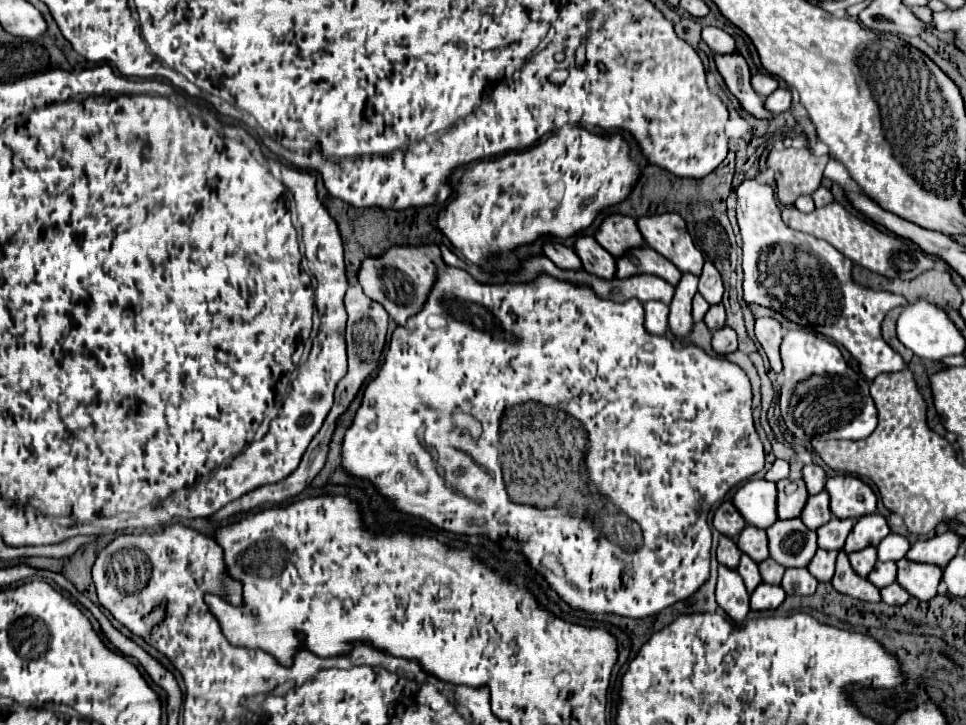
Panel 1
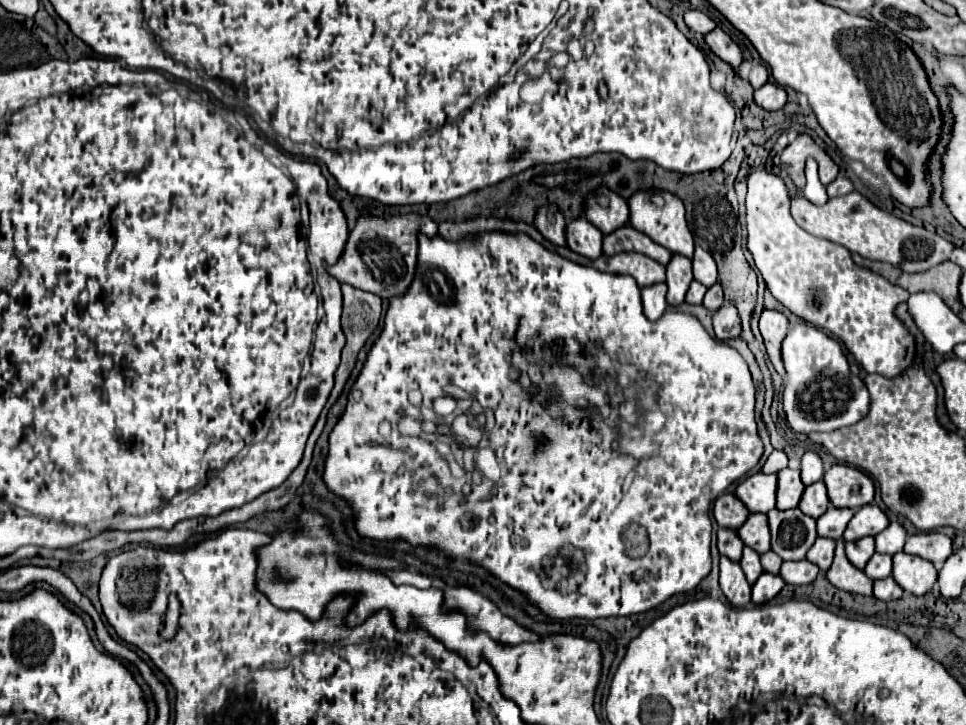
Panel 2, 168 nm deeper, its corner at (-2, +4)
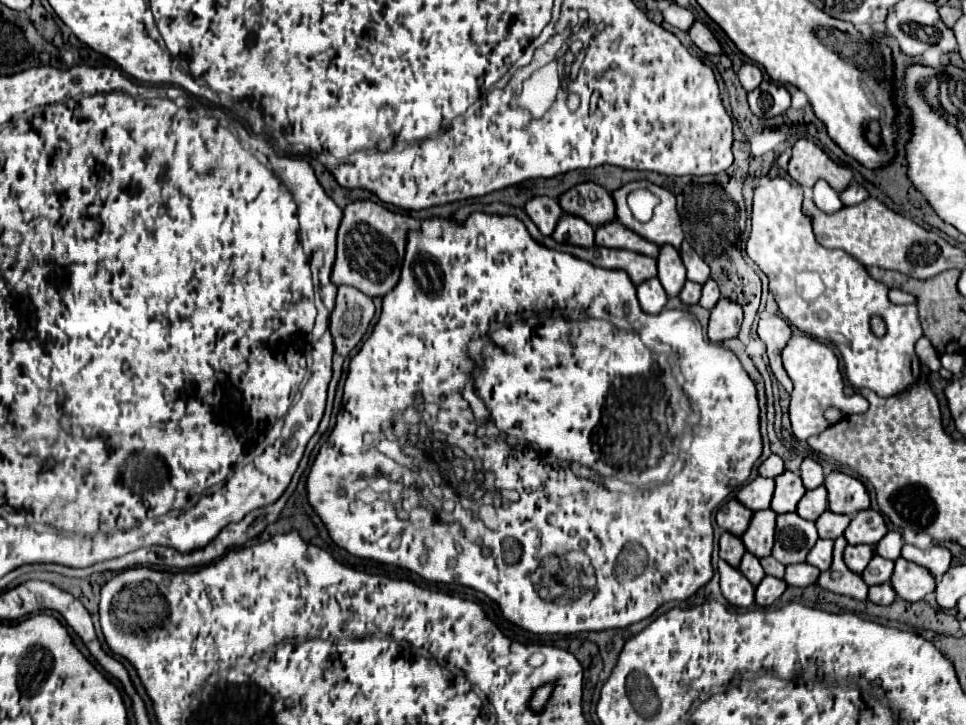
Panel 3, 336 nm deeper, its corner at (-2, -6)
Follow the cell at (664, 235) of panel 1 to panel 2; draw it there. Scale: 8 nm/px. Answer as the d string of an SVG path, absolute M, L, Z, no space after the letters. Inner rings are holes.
M636 192L630 200L628 200L628 206L630 206L630 224L644 232L646 236L650 236L654 242L658 242L660 246L664 246L666 250L670 250L672 254L682 254L686 258L692 258L694 254L694 238L692 238L692 232L688 228L688 222L686 222L686 210L684 210L684 204L678 196L674 194L664 194L664 200L666 204L662 208L654 206L648 198L648 194L644 192Z

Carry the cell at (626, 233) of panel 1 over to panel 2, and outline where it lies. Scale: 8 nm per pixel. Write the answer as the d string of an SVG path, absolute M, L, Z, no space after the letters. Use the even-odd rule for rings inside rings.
M608 192L610 196L610 206L608 208L602 208L592 196L588 198L588 208L586 208L586 218L588 222L592 222L604 236L606 234L612 234L614 230L622 228L628 224L628 202L614 194L614 192Z

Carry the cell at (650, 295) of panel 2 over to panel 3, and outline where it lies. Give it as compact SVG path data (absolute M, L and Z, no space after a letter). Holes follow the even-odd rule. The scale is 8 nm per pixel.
M658 278L654 280L646 280L642 284L636 286L638 288L638 300L640 300L640 308L648 314L658 314L666 302L668 302L668 296L660 284Z

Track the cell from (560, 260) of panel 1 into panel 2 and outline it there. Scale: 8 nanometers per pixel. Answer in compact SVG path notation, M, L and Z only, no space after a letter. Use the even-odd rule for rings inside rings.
M554 206L540 208L534 226L554 246L566 246L566 222L564 216Z

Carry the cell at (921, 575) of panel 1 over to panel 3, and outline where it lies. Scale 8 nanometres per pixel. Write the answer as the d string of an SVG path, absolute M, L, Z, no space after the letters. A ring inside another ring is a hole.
M904 558L896 560L896 568L890 578L890 584L896 590L896 594L906 602L918 602L926 594L934 592L936 588L936 582L926 568L914 562L908 562Z

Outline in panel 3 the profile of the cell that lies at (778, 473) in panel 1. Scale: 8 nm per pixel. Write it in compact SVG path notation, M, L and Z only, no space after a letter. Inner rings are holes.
M770 454L770 456L768 456L762 464L760 464L758 472L760 472L760 476L766 476L766 478L776 478L778 474L782 474L782 472L784 472L784 462L782 462L782 458L780 458L780 456Z

